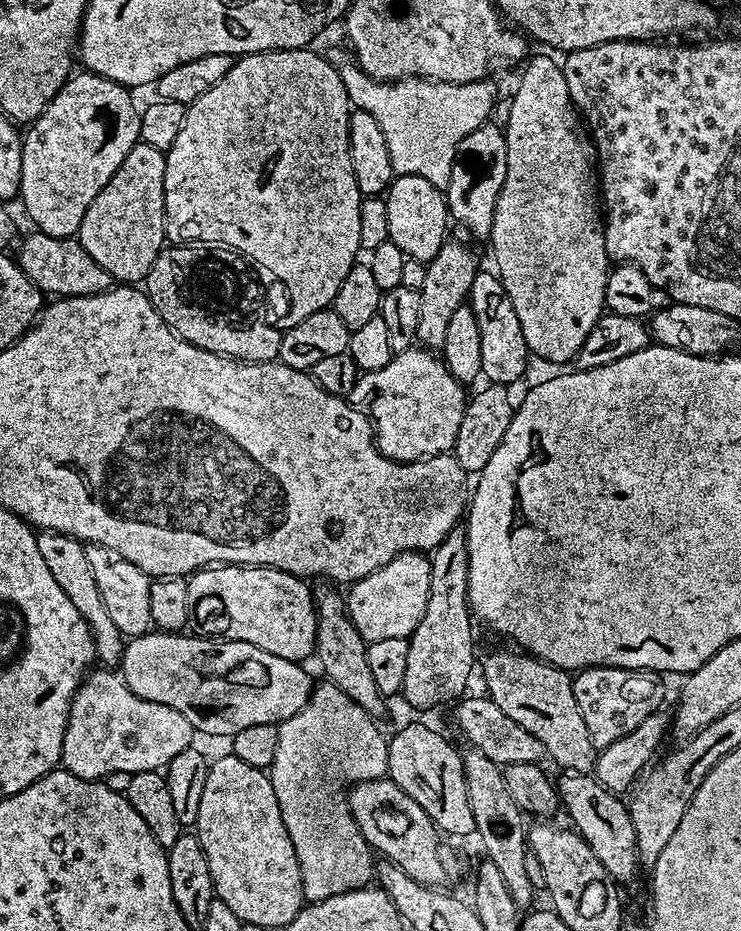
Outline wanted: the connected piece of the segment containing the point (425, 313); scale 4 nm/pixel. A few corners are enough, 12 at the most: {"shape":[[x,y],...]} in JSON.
{"shape":[[455,238],[427,261],[416,340],[440,350],[478,265]]}

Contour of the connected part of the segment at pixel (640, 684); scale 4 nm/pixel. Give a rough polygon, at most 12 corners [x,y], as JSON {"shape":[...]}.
{"shape":[[582,668],[574,702],[597,750],[661,711],[665,677]]}

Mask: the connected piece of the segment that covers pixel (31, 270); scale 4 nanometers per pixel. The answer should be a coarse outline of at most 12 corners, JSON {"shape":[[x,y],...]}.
{"shape":[[35,230],[14,252],[52,298],[93,296],[114,281],[79,239]]}

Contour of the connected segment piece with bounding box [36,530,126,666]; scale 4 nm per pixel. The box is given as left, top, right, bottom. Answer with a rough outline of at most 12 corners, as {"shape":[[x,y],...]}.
{"shape":[[36,532],[50,574],[86,618],[96,660],[119,665],[126,637],[98,594],[84,541]]}

